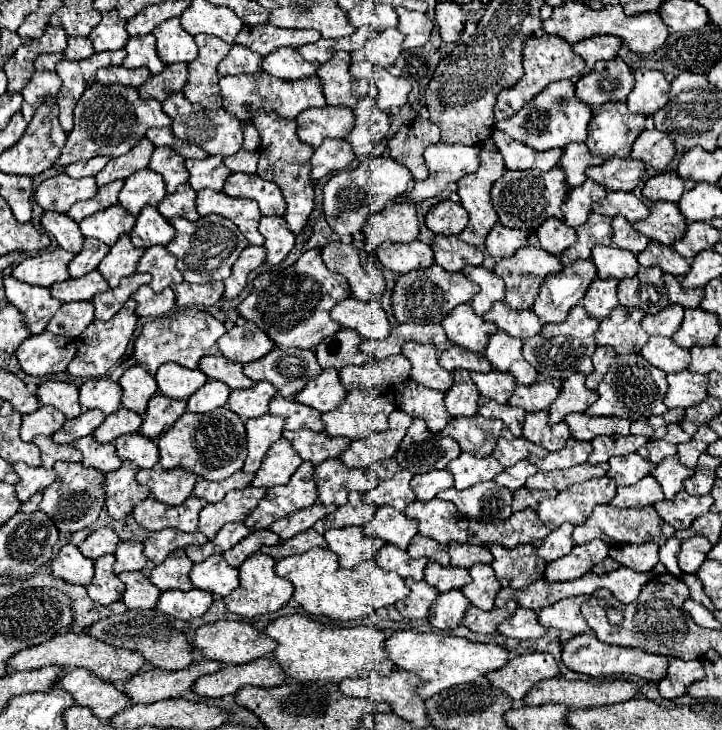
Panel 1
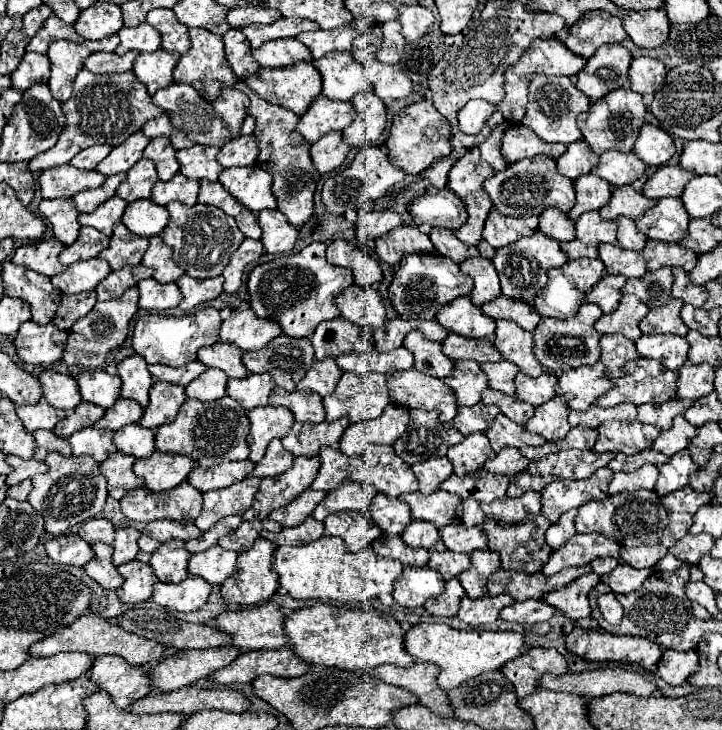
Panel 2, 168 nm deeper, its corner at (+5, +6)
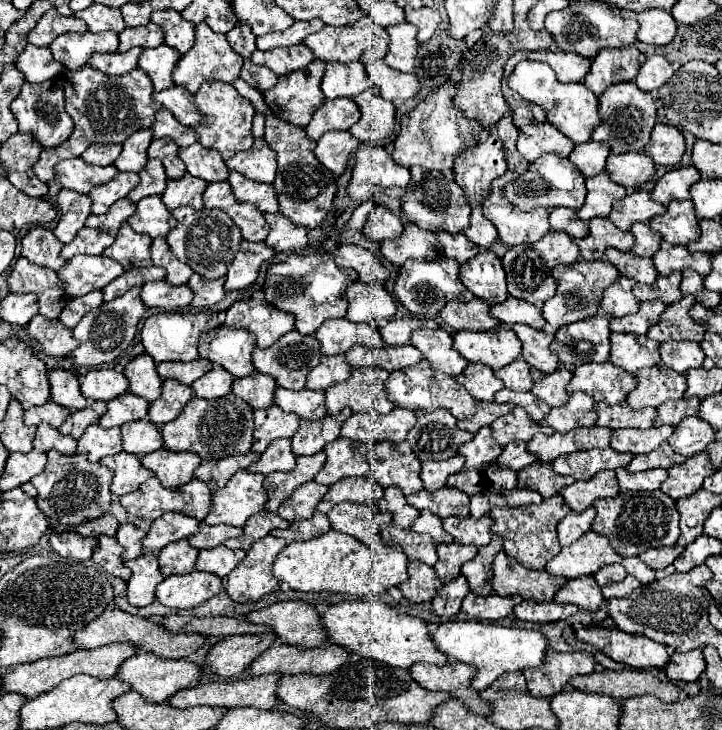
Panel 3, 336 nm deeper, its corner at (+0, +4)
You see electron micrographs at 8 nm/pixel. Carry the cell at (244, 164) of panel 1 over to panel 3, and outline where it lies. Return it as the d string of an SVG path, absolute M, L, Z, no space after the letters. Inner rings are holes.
M258 138L250 150L238 152L232 158L228 158L226 166L256 182L270 184L276 176L276 156L274 150L264 142L264 138Z

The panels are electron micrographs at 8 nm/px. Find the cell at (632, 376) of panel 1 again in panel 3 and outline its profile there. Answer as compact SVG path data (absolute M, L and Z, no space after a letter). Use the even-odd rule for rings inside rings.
M666 366L642 368L638 372L638 388L630 392L626 402L640 410L644 406L658 408L666 400L680 400L686 392L686 376Z

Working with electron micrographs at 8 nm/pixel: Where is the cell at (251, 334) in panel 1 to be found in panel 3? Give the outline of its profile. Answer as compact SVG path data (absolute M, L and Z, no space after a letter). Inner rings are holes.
M238 300L226 310L224 324L252 332L258 340L258 348L270 348L278 338L294 330L294 314L282 312L270 304L250 304L246 300Z

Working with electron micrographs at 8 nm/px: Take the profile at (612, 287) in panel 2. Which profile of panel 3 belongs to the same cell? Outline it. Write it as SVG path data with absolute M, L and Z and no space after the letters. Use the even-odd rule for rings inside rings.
M620 276L610 288L606 288L604 298L602 298L602 308L614 316L626 316L632 312L638 312L638 298L632 294L634 280Z

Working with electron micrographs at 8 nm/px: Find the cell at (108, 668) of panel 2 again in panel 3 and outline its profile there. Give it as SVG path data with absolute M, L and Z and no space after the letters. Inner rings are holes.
M138 652L122 664L116 678L126 680L132 686L132 690L140 692L150 702L168 702L176 692L200 682L202 674L204 670L190 660L168 660L168 658L150 654L150 652Z

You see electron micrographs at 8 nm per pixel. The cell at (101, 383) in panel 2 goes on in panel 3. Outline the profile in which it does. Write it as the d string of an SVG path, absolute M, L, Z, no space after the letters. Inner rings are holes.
M98 368L98 370L90 370L82 378L80 388L86 398L108 402L110 398L124 394L128 390L128 380L122 372L116 372L112 368Z

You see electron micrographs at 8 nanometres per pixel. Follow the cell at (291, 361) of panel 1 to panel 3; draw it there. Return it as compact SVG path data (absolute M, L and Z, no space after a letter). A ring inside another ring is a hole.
M292 330L286 336L282 336L278 342L274 342L270 348L266 348L266 350L256 348L252 358L254 358L256 370L262 374L274 376L278 386L288 388L288 390L302 390L306 384L308 372L314 366L318 366L322 352L320 352L320 342L314 336L306 336L306 334L300 334L298 330Z

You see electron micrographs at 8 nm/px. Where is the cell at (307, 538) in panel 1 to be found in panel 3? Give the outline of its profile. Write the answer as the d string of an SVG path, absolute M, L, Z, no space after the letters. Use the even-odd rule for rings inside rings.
M314 512L310 520L294 520L286 530L274 530L270 532L276 538L284 538L286 542L296 542L296 540L310 540L318 538L324 532L330 530L330 520L322 512Z

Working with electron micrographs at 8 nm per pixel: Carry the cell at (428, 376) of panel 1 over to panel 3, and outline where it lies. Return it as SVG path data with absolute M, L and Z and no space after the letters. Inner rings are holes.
M420 328L412 334L412 344L422 352L424 358L430 360L430 364L448 374L448 376L458 376L464 372L464 368L470 364L466 358L462 358L454 346L452 346L452 336L444 328L428 330Z

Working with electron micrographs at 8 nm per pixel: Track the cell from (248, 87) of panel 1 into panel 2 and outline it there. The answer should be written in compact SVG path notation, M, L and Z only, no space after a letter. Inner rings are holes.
M299 62L289 68L259 68L243 82L261 98L281 104L299 116L321 94L321 74L311 62Z

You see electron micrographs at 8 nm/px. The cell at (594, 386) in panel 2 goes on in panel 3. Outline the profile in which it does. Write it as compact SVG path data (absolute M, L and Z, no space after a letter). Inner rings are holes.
M612 362L602 364L582 364L576 368L568 392L590 392L596 402L618 404L636 388L636 374L614 366Z

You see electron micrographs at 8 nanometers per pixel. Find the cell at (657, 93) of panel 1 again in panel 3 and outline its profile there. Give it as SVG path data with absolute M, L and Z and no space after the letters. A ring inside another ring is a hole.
M650 56L640 68L636 84L644 92L656 92L672 74L672 64L664 56Z

